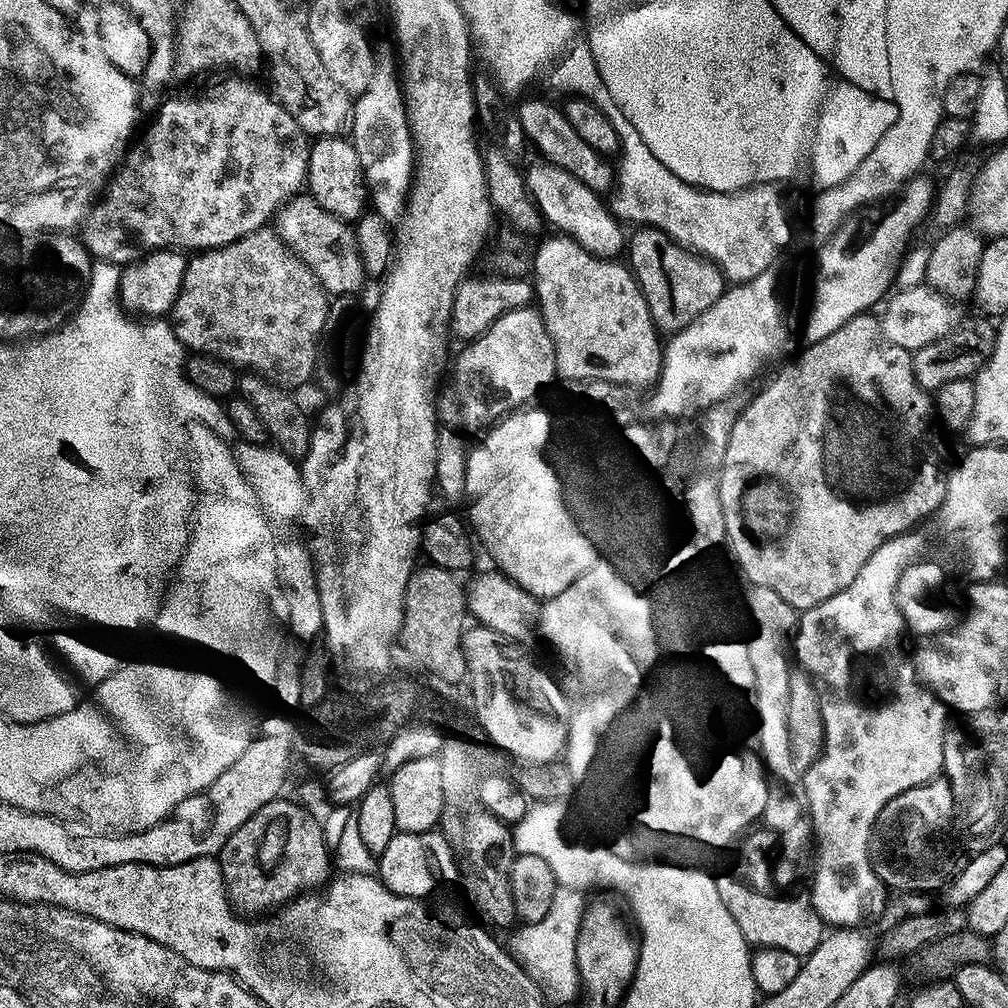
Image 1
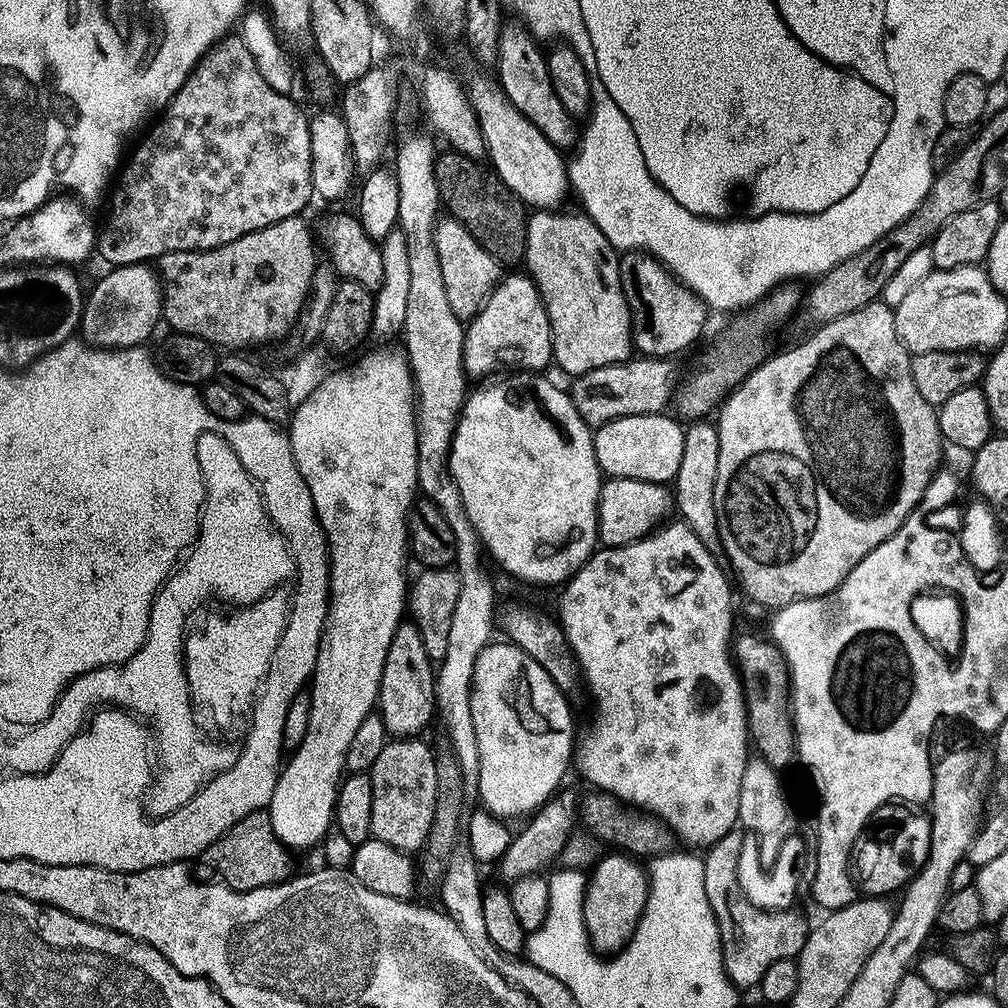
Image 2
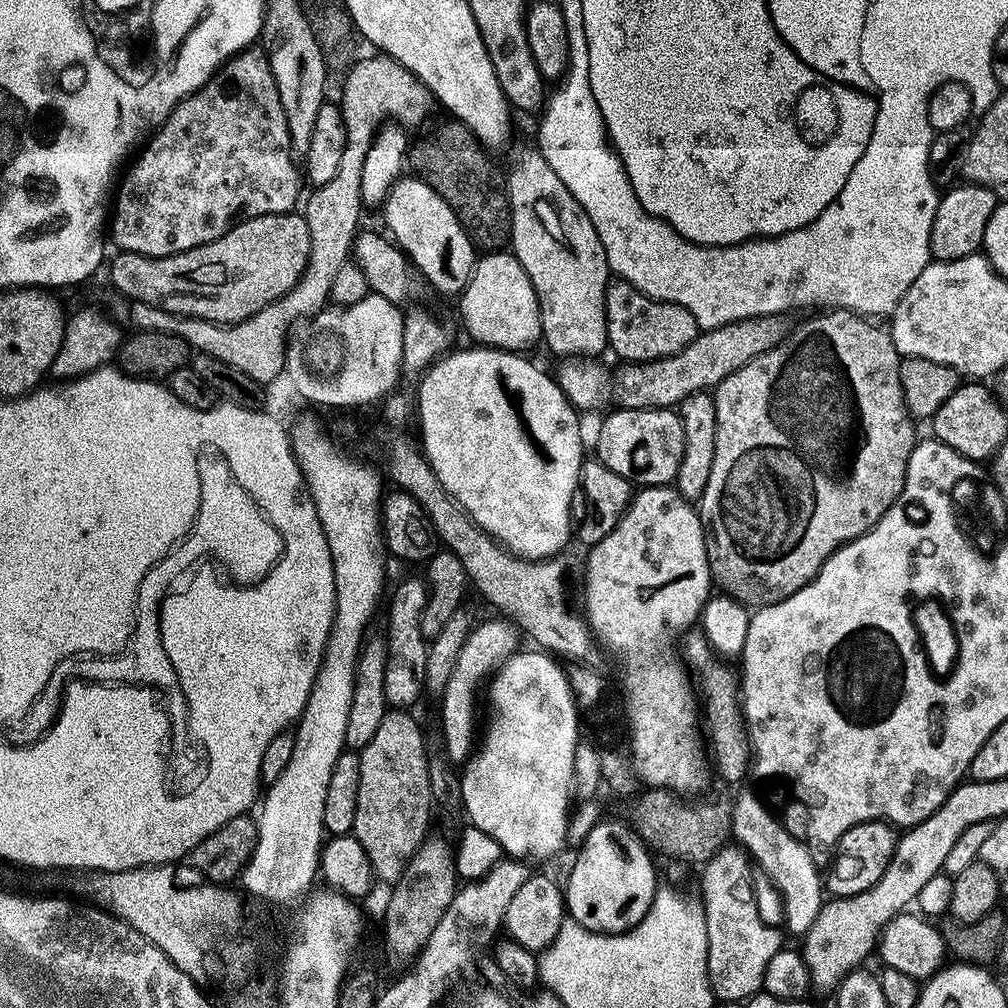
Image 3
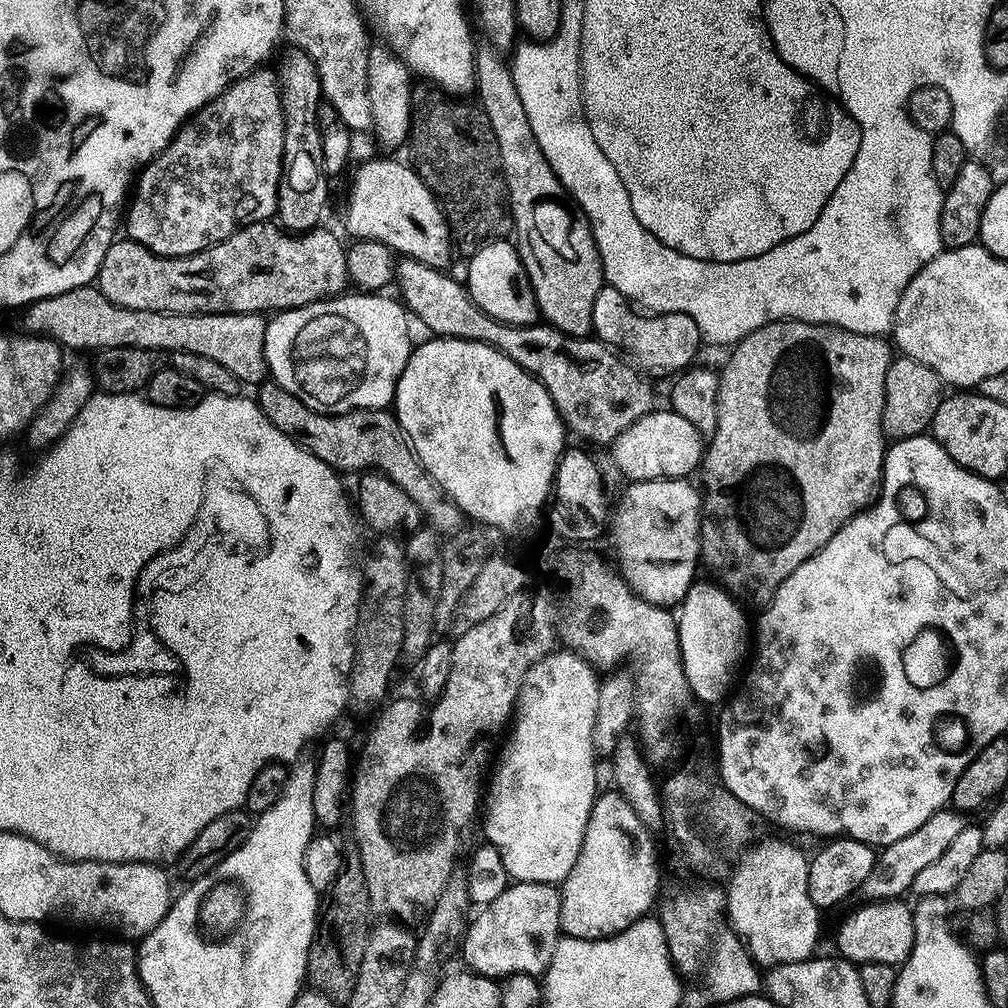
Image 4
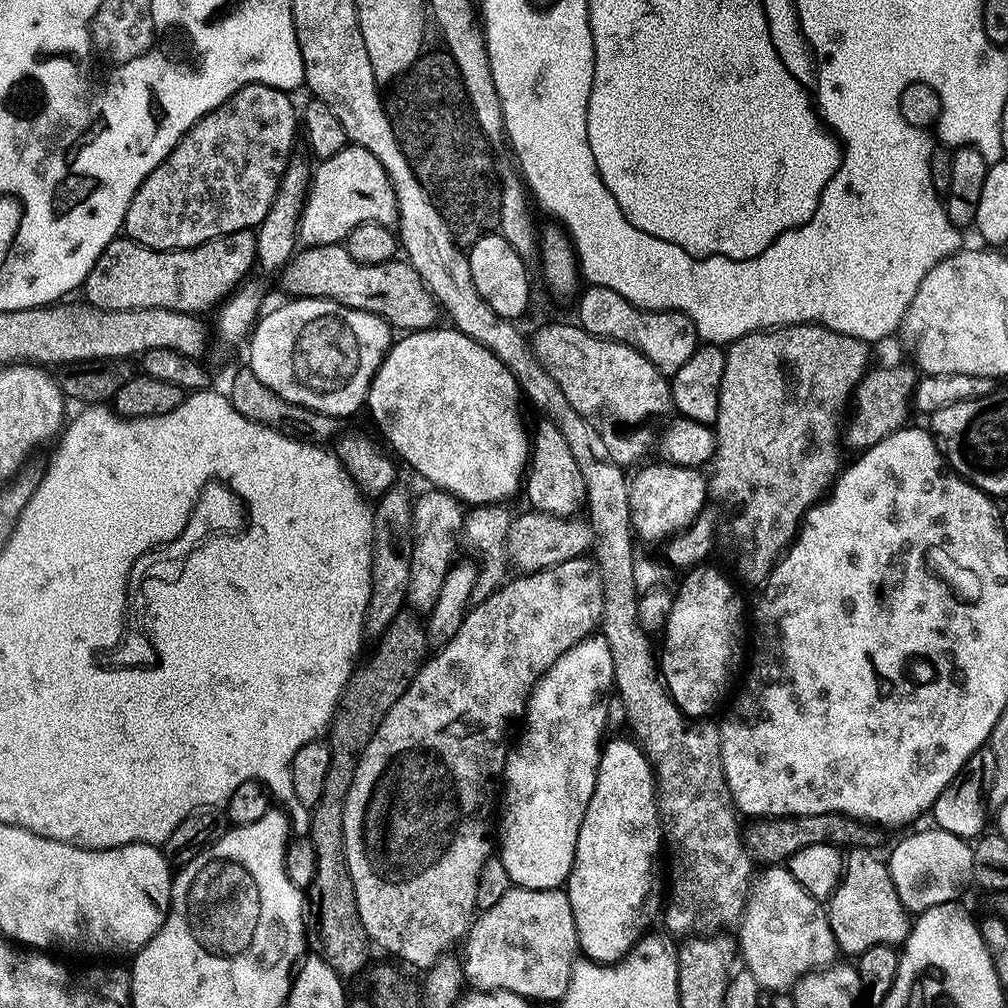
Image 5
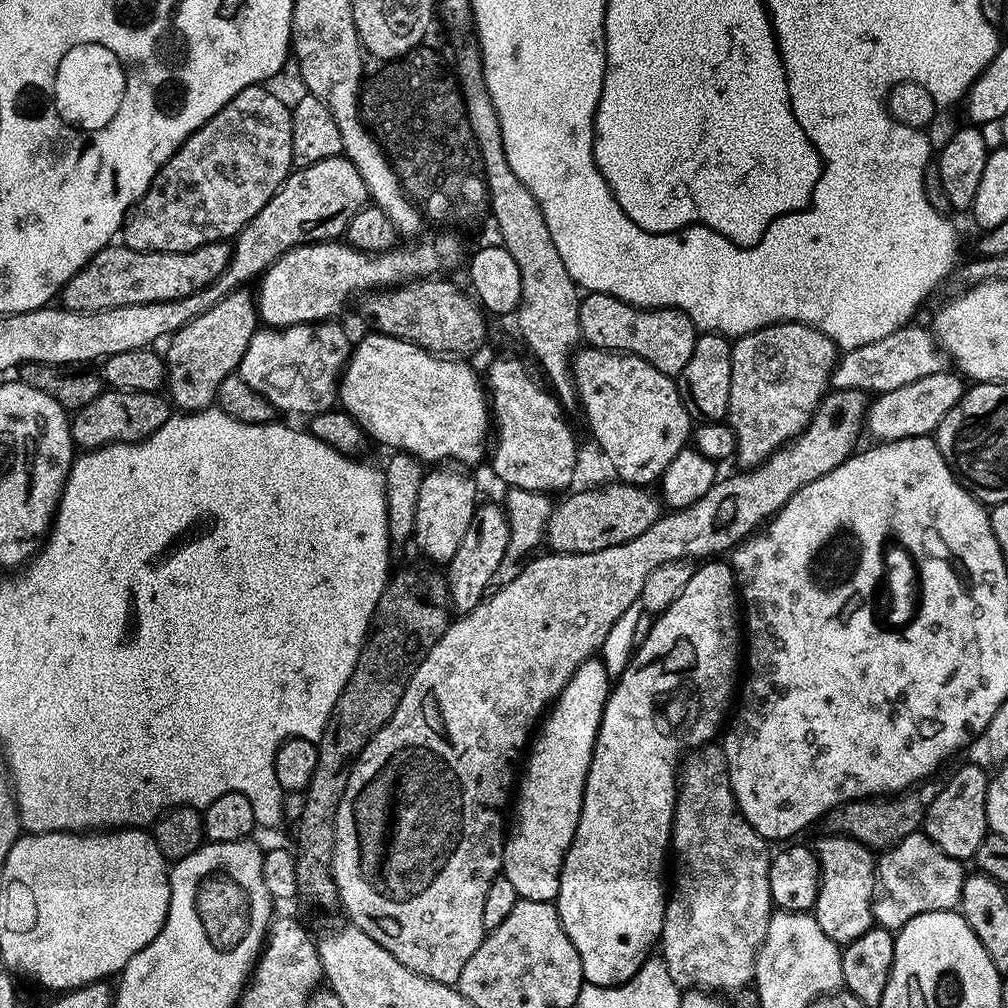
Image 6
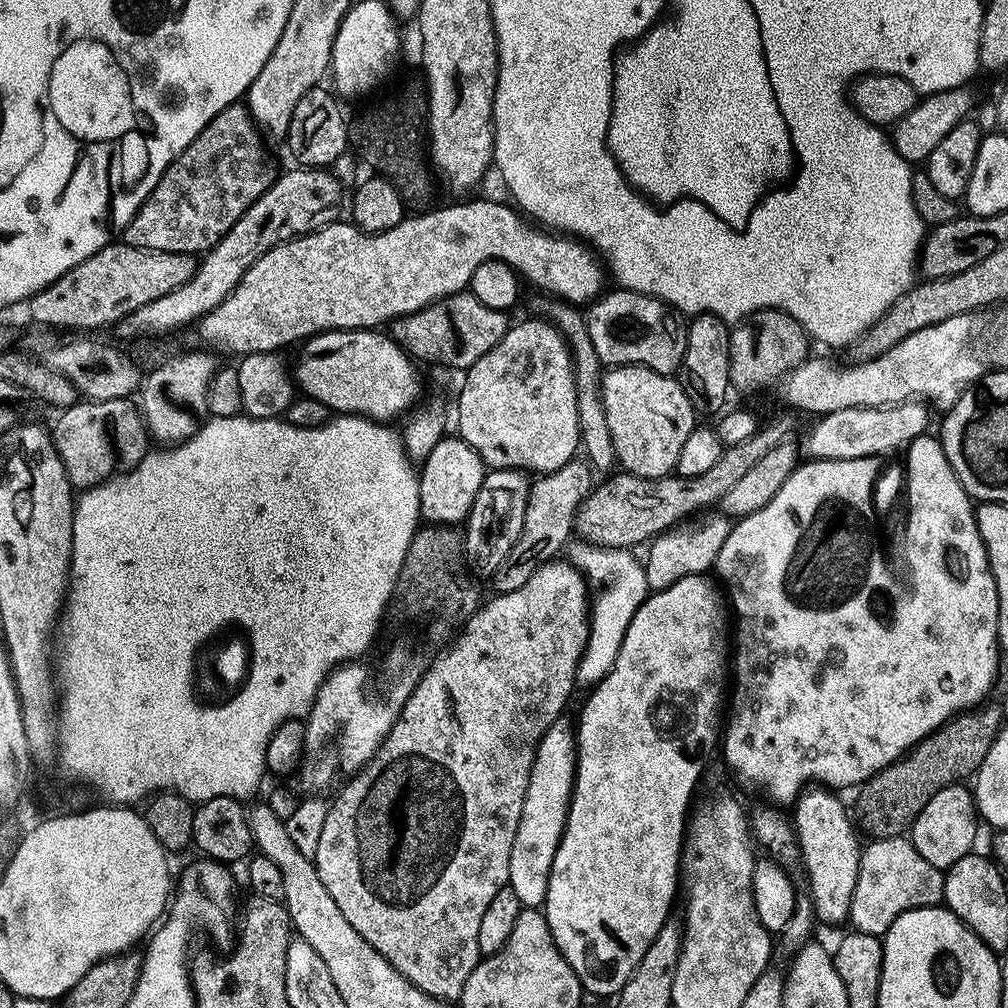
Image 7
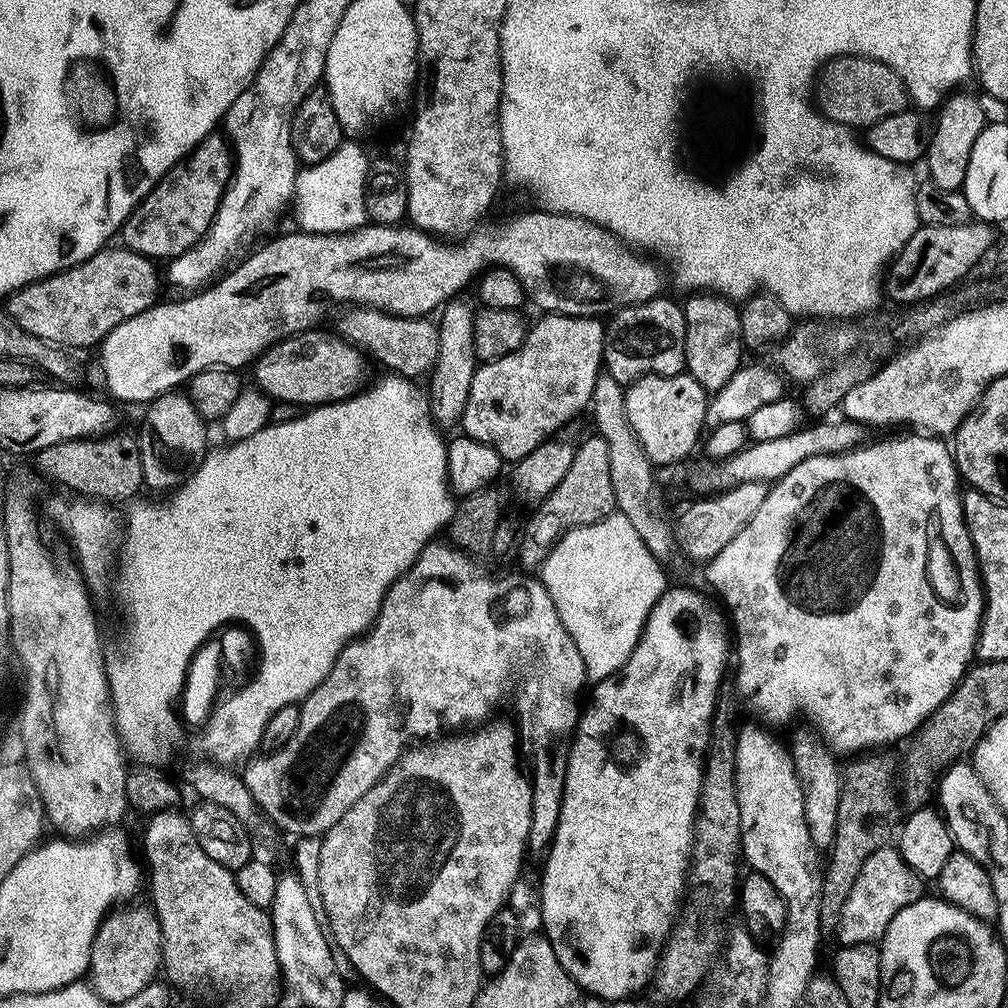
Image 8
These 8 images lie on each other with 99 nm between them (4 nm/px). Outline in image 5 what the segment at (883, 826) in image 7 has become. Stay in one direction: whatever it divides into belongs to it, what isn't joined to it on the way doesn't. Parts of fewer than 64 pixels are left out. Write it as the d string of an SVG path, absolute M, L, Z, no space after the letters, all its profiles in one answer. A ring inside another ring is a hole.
M823 812L822 814L785 816L783 818L760 818L745 829L745 848L753 863L760 866L778 866L790 857L805 849L806 846L834 845L839 848L865 848L876 850L883 842L883 832L877 825L867 821L842 815L841 812Z

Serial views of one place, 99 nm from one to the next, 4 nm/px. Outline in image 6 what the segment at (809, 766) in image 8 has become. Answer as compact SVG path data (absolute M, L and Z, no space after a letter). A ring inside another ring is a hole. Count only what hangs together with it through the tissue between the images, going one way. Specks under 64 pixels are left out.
M827 834L821 837L814 844L820 864L820 884L812 913L826 936L843 946L860 938L874 926L872 900L877 889L876 860L873 851L854 838Z

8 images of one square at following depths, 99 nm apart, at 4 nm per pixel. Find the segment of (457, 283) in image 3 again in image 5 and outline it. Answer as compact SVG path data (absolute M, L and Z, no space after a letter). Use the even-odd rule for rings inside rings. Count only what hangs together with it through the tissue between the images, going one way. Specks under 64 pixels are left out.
M349 143L330 158L319 161L312 174L312 184L300 215L298 240L309 248L338 244L348 239L354 226L397 223L400 211L394 186L382 170L382 162L362 146Z

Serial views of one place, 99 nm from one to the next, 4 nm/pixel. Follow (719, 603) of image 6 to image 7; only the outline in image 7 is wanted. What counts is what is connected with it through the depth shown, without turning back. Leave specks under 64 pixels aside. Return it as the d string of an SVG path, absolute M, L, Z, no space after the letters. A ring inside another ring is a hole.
M701 574L699 576L687 576L682 578L678 582L674 582L674 586L670 586L666 590L661 592L652 592L651 594L644 597L644 600L638 606L638 610L634 614L634 618L630 622L630 626L626 630L626 634L622 638L622 646L618 650L618 658L614 658L614 667L608 671L606 678L601 680L599 684L595 685L591 689L592 692L588 696L588 701L584 704L584 709L580 712L580 724L575 725L576 729L576 780L572 783L572 799L568 802L568 817L566 818L566 826L564 827L564 833L560 839L560 845L558 850L554 854L554 866L550 870L550 878L548 879L548 893L544 899L542 905L542 911L544 916L548 919L548 925L552 931L552 937L554 942L558 946L558 950L566 958L566 962L570 962L570 966L574 970L574 974L582 985L585 993L593 992L596 996L609 996L609 998L615 997L621 990L626 986L626 982L634 974L634 970L638 966L638 962L642 962L642 954L646 954L646 950L650 950L650 946L654 942L654 938L658 938L658 930L662 930L662 926L670 918L668 912L672 908L672 899L677 899L678 896L678 877L680 876L680 857L682 855L682 849L684 846L684 834L686 831L686 821L690 815L690 805L693 803L692 791L696 788L696 783L700 780L700 775L704 772L704 759L711 754L712 751L717 751L718 748L718 729L722 724L722 712L720 716L720 707L725 707L726 704L726 692L724 696L724 679L729 679L730 676L730 620L724 617L724 608L726 612L726 600L722 595L721 589L708 581L707 575Z

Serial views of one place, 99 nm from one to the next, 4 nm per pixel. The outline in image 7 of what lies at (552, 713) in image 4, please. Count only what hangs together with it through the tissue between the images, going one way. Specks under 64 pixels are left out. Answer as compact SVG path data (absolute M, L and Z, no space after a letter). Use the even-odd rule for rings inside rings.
M561 718L548 727L536 747L526 798L522 802L518 834L514 834L514 850L510 850L508 887L518 894L524 908L540 908L548 893L550 870L554 866L554 854L566 826L568 802L572 799L572 783L575 780L576 729L573 721Z

